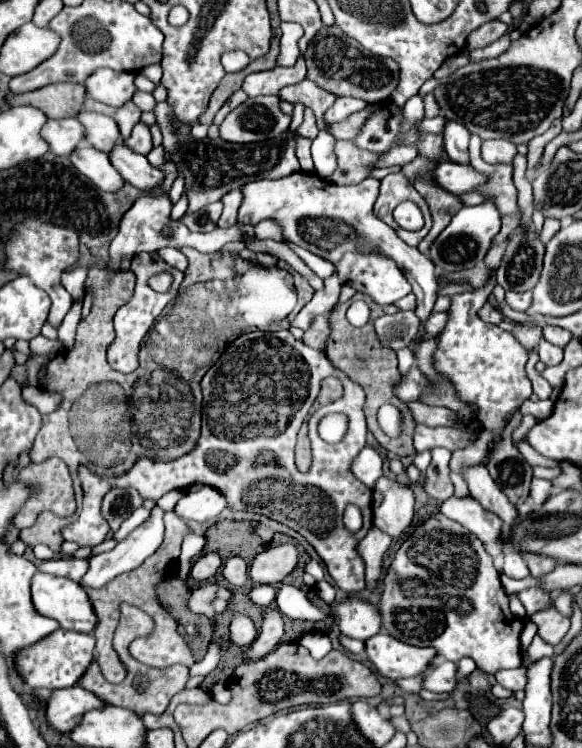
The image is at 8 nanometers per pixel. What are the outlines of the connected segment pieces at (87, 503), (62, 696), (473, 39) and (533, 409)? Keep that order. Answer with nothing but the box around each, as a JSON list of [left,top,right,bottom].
[[63,330,373,594],[45,686,103,732],[467,20,507,48],[519,398,553,420]]

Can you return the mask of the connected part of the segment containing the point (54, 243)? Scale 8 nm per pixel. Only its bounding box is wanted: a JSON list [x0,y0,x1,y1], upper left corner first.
[7,218,79,326]

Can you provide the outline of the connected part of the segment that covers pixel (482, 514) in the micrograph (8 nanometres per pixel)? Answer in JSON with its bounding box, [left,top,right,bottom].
[439,496,503,556]

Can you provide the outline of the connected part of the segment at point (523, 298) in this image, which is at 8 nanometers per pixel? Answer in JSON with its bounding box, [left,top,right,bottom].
[505,292,531,312]

